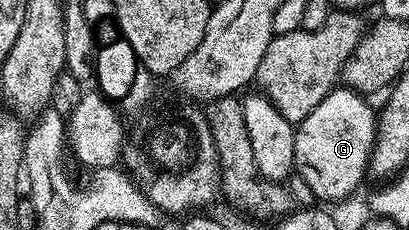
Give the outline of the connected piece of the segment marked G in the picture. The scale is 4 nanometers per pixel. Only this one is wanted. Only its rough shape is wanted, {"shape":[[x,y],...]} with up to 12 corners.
{"shape":[[335,88],[295,127],[293,168],[318,202],[354,196],[378,114]]}

